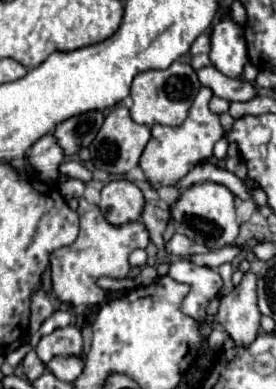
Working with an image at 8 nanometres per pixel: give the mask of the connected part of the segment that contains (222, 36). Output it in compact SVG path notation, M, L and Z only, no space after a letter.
M226 17L214 25L210 39L212 39L210 59L214 67L228 77L240 77L244 73L244 65L248 63L242 27L236 25L230 17Z

